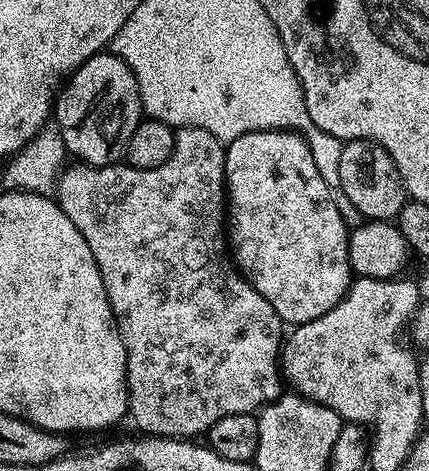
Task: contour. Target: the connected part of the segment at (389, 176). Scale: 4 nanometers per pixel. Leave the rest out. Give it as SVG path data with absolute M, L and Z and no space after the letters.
M370 139L343 142L340 153L340 185L348 201L352 201L352 205L356 205L356 209L360 209L363 217L370 221L393 220L408 199L406 186L396 169L396 161L392 161L387 151Z

